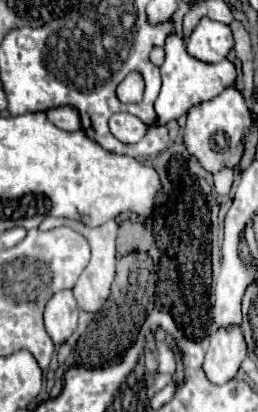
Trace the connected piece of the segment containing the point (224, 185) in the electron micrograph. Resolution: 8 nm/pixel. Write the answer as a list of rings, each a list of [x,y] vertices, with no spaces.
[[[225,168],[218,172],[213,180],[216,192],[222,195],[229,194],[234,180],[234,170]]]

